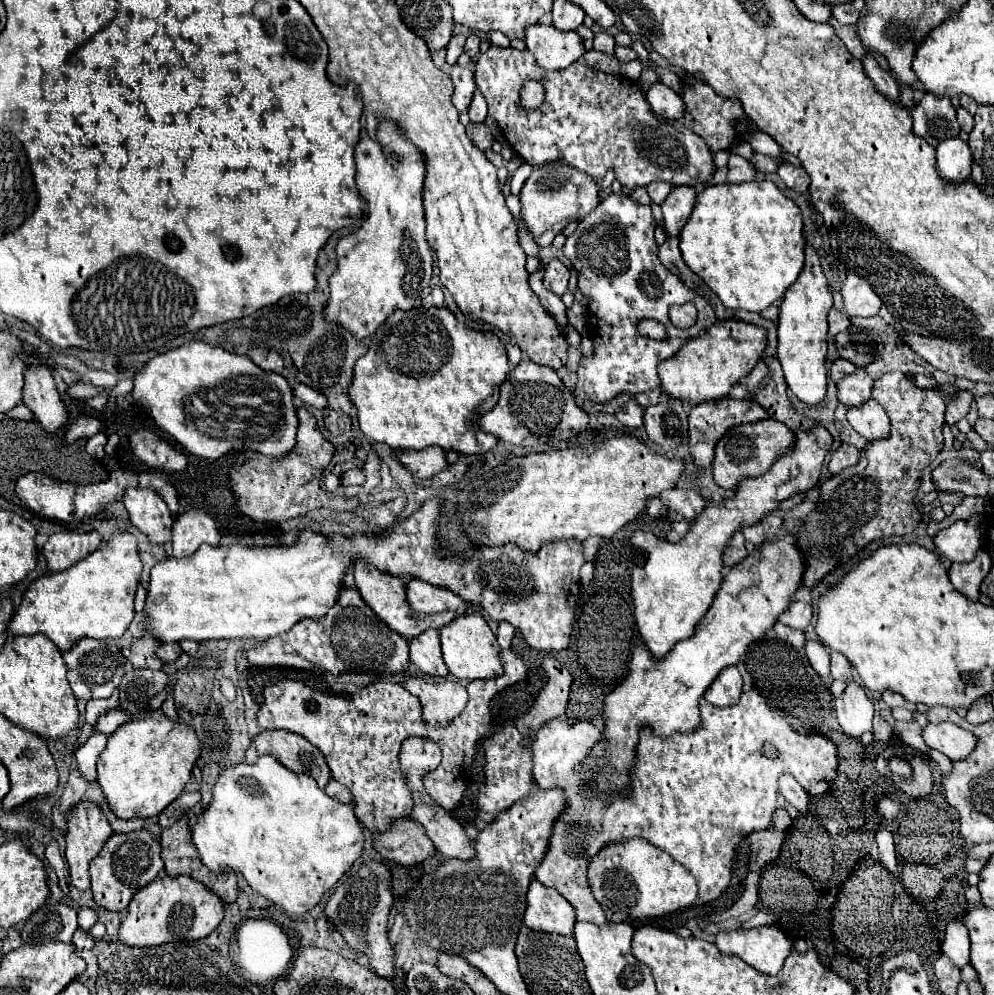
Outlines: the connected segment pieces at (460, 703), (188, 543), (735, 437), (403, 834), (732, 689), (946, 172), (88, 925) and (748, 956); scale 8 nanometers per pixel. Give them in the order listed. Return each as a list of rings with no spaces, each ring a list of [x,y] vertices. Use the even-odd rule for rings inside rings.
[[[409,678],[405,688],[421,698],[423,722],[431,728],[447,728],[467,704],[467,690],[455,680],[425,684],[419,678]]]
[[[189,510],[181,514],[173,522],[173,556],[175,558],[187,558],[197,552],[201,544],[219,544],[219,532],[215,526],[215,520],[201,512],[201,510]]]
[[[767,418],[753,424],[741,424],[727,430],[727,434],[715,446],[713,476],[721,488],[735,490],[735,486],[751,476],[761,476],[771,468],[771,464],[793,446],[793,432],[779,420]]]
[[[397,818],[383,834],[373,834],[373,848],[387,860],[409,866],[423,862],[435,852],[433,842],[425,836],[423,826],[411,818]]]
[[[735,666],[723,670],[713,684],[709,686],[709,690],[705,692],[705,700],[711,702],[717,708],[727,708],[727,706],[735,706],[741,698],[741,674],[737,672]]]
[[[947,138],[937,146],[937,170],[943,178],[961,182],[971,176],[971,150],[961,138]]]
[[[79,908],[79,928],[83,930],[91,930],[97,924],[99,916],[93,908]]]
[[[759,926],[751,930],[737,928],[719,932],[715,946],[725,954],[737,954],[743,962],[763,974],[777,974],[793,942],[775,926]]]

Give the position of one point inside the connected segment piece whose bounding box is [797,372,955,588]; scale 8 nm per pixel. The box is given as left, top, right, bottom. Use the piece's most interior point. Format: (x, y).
(874, 498)

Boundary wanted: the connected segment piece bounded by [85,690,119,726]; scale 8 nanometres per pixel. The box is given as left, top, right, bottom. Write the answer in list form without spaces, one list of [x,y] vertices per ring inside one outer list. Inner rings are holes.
[[[117,690],[107,700],[91,700],[91,702],[87,702],[87,716],[85,716],[87,718],[87,724],[93,726],[95,722],[99,722],[101,714],[107,714],[109,710],[113,710],[117,706],[119,706],[119,694],[117,694]]]

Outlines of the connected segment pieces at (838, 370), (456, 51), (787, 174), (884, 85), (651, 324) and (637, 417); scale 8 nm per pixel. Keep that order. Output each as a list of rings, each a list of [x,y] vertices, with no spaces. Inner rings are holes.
[[[837,358],[837,360],[831,364],[831,368],[829,368],[829,376],[833,378],[833,382],[839,382],[839,380],[843,380],[845,376],[849,376],[853,370],[855,370],[855,366],[853,366],[851,362],[847,362],[847,360],[843,360],[843,358]]]
[[[453,34],[449,46],[447,46],[447,64],[453,66],[457,62],[457,58],[463,54],[463,44],[465,44],[467,36],[465,34]]]
[[[787,162],[779,163],[777,168],[777,174],[779,178],[795,192],[807,192],[809,188],[809,176],[803,168],[795,168],[793,164],[787,164]]]
[[[867,54],[867,58],[865,58],[865,62],[863,62],[863,66],[865,66],[865,74],[873,80],[873,84],[875,84],[875,88],[879,90],[879,94],[883,94],[885,98],[889,98],[891,102],[901,102],[901,92],[899,92],[899,86],[897,86],[897,82],[885,72],[885,70],[881,70],[879,68],[879,64],[877,64],[877,60],[873,58],[873,56],[869,56]]]
[[[643,319],[638,323],[639,333],[646,337],[655,340],[662,340],[667,338],[665,326],[653,319]]]
[[[631,398],[627,404],[619,406],[615,412],[615,418],[625,424],[627,428],[639,428],[643,424],[643,410],[641,406],[635,402],[635,398]]]

